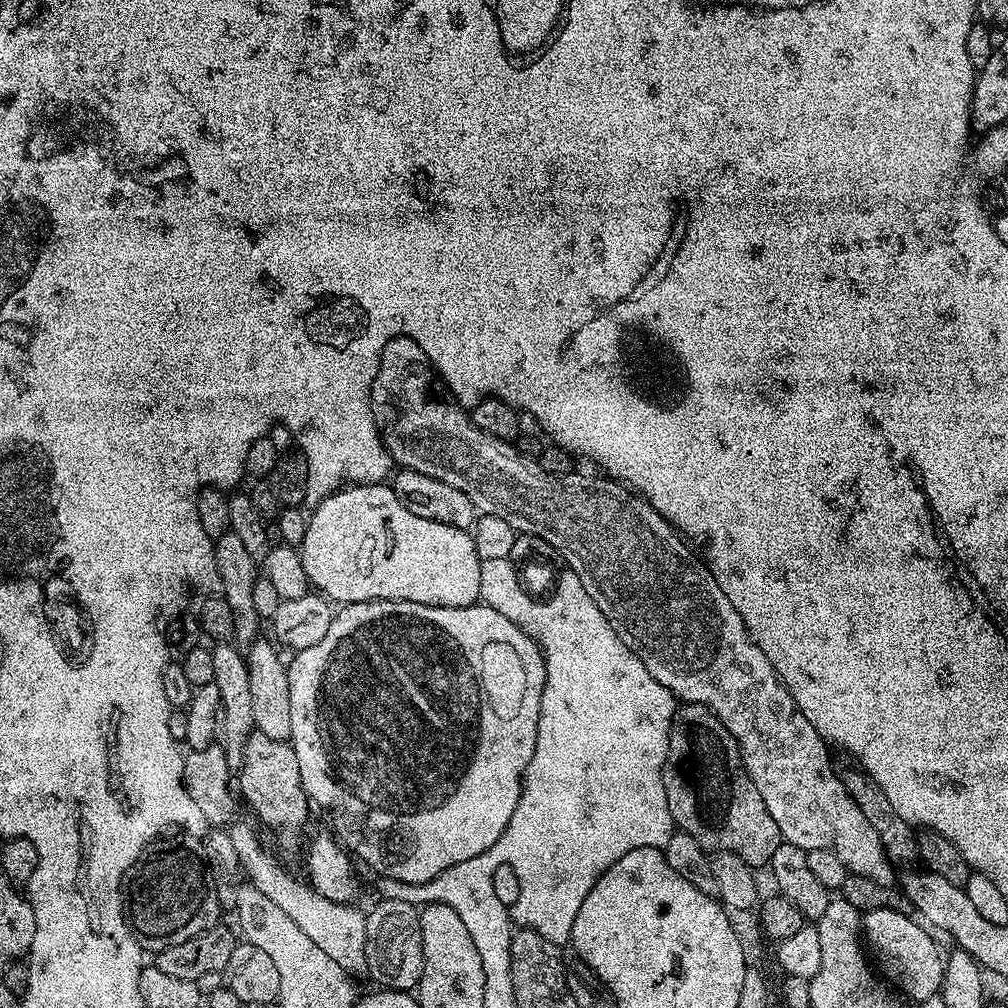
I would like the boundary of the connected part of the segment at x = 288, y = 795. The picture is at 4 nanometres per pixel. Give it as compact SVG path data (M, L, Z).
M253 731L243 745L244 761L238 769L241 794L248 799L253 814L270 831L276 832L276 840L282 847L298 847L300 831L310 809L310 801L302 786L302 774L298 770L298 754L294 754L289 741L268 738L257 731Z

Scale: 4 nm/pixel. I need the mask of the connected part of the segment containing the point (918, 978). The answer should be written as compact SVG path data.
M874 909L872 912L865 912L862 916L862 940L870 949L875 967L882 973L883 979L897 989L900 987L910 999L923 1002L931 996L937 995L944 986L945 957L942 952L940 956L939 946L932 941L933 933L927 927L919 928L912 920L914 919L911 915L896 913L892 909Z

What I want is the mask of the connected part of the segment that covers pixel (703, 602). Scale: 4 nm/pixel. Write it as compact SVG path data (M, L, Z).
M408 392L408 404L404 404L404 416L400 418L396 416L396 420L392 420L392 424L388 424L387 440L388 444L391 444L392 452L396 453L397 465L401 469L409 468L418 474L430 474L430 478L438 478L440 482L447 482L450 486L455 486L458 490L462 490L462 494L466 494L466 498L470 498L470 502L474 502L477 513L494 518L506 518L506 522L510 522L510 526L517 534L546 538L546 542L550 542L550 546L554 546L557 557L568 563L565 565L571 572L578 574L578 578L582 582L586 594L590 594L594 606L598 606L598 610L602 610L602 614L606 614L608 625L616 631L616 637L622 638L624 647L629 648L632 655L639 658L640 664L646 666L648 673L662 686L666 686L666 690L670 690L677 701L689 704L707 704L709 710L720 719L722 726L726 726L726 730L730 730L732 737L740 744L740 757L744 763L744 769L748 771L748 777L752 779L752 784L758 790L758 794L762 794L762 802L766 802L766 810L770 810L770 818L774 818L774 822L778 822L780 835L787 843L803 848L807 853L813 852L816 848L829 848L831 852L838 854L838 858L842 858L849 873L864 875L881 886L890 887L897 883L897 869L888 859L888 855L884 853L882 838L878 838L878 830L874 830L874 826L870 826L870 821L866 819L866 814L862 814L862 810L858 810L858 802L854 802L854 798L850 798L846 786L842 786L837 769L831 768L832 760L828 757L830 748L824 737L818 734L818 730L808 721L806 714L802 714L802 710L788 692L788 687L780 681L780 676L774 670L770 658L766 654L762 654L759 643L753 640L748 633L748 628L742 622L738 610L734 610L734 606L730 606L730 598L726 598L726 594L722 594L722 586L718 586L718 582L707 564L685 543L680 533L662 518L662 514L658 514L651 508L643 496L611 478L601 478L599 475L596 477L579 476L579 474L571 476L550 474L546 470L542 470L539 459L522 455L517 450L515 443L499 440L478 430L478 426L472 424L469 413L465 409L454 410L437 404L422 406L418 392Z

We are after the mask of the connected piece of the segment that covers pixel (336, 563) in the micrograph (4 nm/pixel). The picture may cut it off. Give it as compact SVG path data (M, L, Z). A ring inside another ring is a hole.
M387 483L345 486L331 492L322 503L315 505L311 511L308 516L306 534L298 546L298 551L302 558L302 566L306 566L309 585L329 601L343 606L366 602L367 600L405 600L406 602L418 602L419 604L432 604L435 608L465 608L480 600L478 574L480 573L481 559L472 541L471 531L446 526L442 522L430 522L430 518L418 518L414 514L410 514L410 510L406 510L406 506L402 506L402 502L398 502L394 490Z

